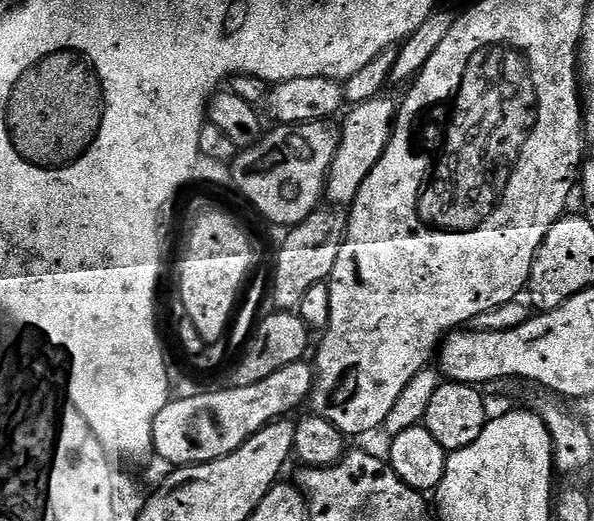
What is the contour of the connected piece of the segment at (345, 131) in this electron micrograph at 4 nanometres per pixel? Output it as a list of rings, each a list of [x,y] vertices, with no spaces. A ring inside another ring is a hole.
[[[388,95],[370,99],[361,105],[353,105],[347,110],[348,118],[339,126],[340,146],[332,160],[328,172],[328,182],[324,184],[324,197],[332,207],[351,207],[358,195],[358,187],[366,183],[366,175],[374,171],[374,163],[382,159],[392,138],[392,126],[398,112],[397,102],[391,101]]]

